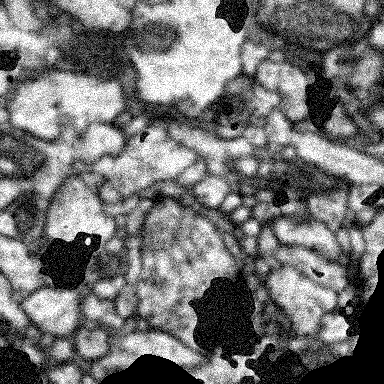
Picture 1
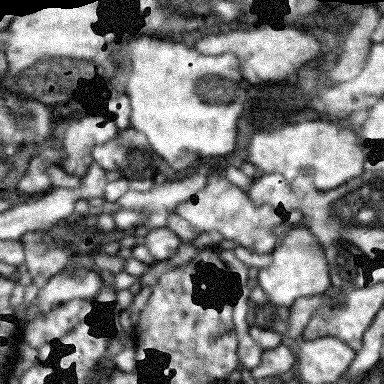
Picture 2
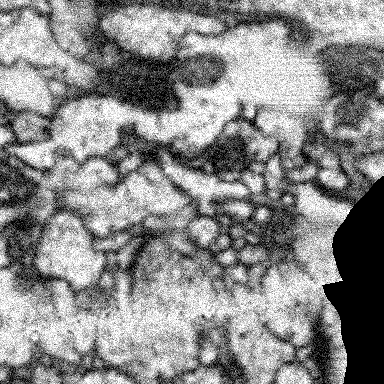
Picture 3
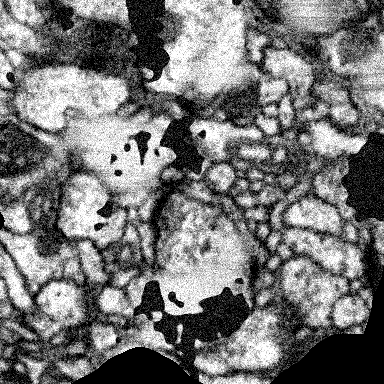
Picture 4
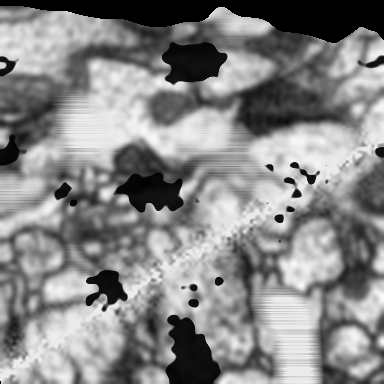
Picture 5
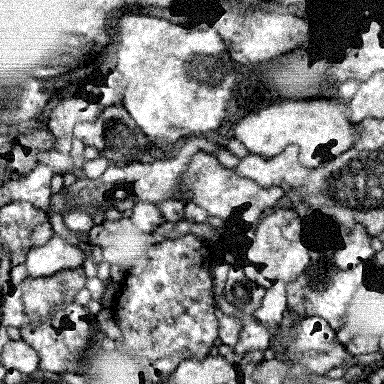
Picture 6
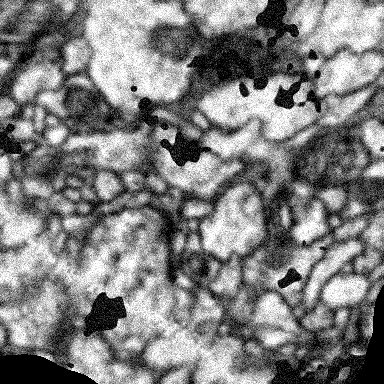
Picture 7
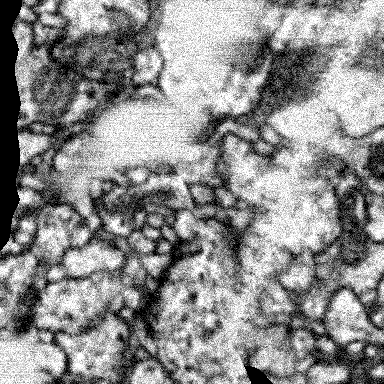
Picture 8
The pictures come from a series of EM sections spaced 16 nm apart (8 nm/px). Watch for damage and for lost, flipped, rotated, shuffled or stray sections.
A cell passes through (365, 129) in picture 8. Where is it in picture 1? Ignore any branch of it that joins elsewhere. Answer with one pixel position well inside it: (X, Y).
(37, 105)

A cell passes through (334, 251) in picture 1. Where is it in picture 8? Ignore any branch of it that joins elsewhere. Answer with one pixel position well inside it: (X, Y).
(97, 255)

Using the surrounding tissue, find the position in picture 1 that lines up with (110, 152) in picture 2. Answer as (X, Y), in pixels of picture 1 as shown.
(261, 99)

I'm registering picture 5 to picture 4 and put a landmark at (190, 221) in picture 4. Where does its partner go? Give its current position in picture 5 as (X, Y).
(210, 269)

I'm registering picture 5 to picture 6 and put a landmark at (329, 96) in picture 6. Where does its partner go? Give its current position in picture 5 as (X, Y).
(340, 115)

